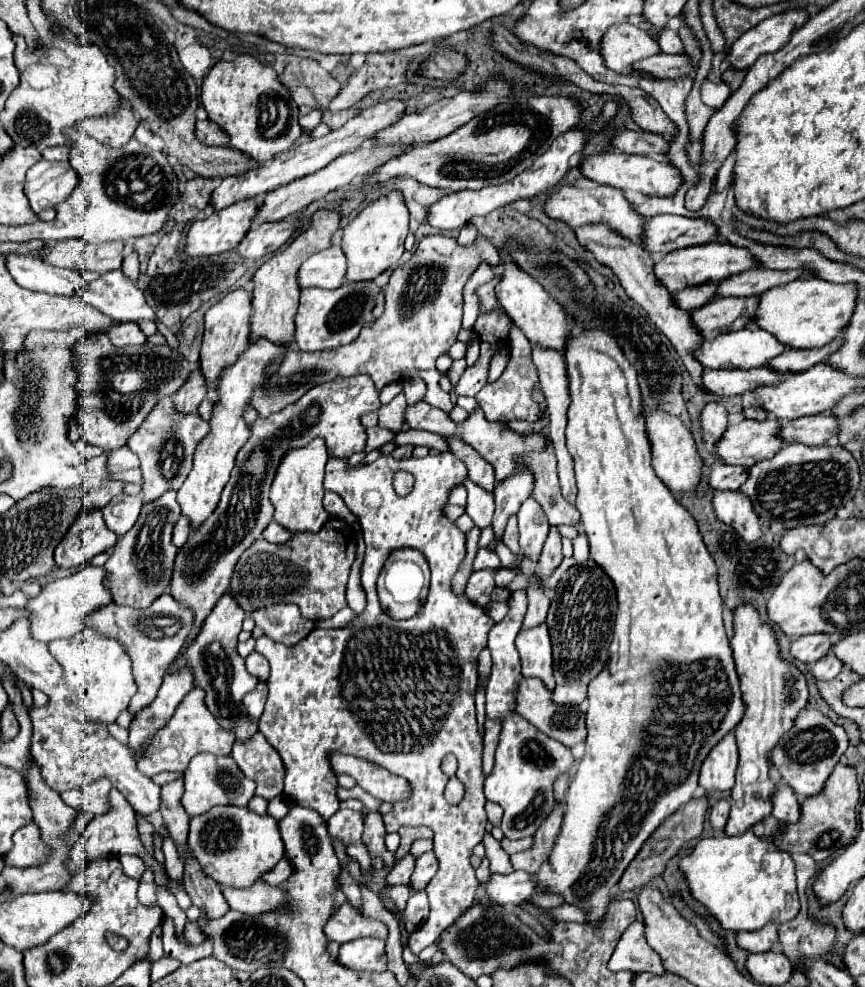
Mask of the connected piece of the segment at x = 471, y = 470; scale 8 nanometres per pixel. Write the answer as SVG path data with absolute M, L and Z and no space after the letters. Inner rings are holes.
M462 459L462 463L468 467L468 477L476 481L486 491L494 489L494 467L486 459Z

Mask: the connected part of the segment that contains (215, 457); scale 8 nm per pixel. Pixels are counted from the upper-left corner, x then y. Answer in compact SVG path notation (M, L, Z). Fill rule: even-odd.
M268 339L250 341L248 349L230 367L222 369L218 377L218 387L216 387L220 399L214 403L214 409L212 409L210 433L198 443L194 451L194 467L190 475L186 477L184 485L178 489L178 503L182 507L182 515L186 515L192 521L192 527L202 525L202 521L216 509L220 501L220 493L230 479L236 453L250 437L250 425L244 421L242 415L250 407L254 389L264 385L272 375L278 373L288 349L290 345L272 343Z

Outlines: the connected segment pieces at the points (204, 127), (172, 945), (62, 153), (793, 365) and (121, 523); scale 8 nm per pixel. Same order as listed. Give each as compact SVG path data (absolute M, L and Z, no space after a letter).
M210 119L196 123L196 137L204 145L228 145L230 143L230 135Z
M164 917L162 931L164 931L162 939L164 939L166 957L178 959L182 965L186 965L190 961L198 961L202 957L208 957L212 953L212 945L210 945L208 939L202 945L198 945L198 947L192 947L192 945L186 945L186 943L178 941L176 935L174 935L174 921L170 921L170 917Z
M60 145L60 147L46 147L42 151L42 157L48 161L64 161L70 155L70 147L68 145Z
M832 341L820 349L788 349L786 353L778 355L774 363L770 363L772 369L778 369L780 373L800 373L806 371L818 363L824 363L834 351L838 351L844 345L844 341Z
M120 493L118 497L114 497L102 509L102 515L104 515L104 521L106 521L108 529L122 537L136 523L136 519L140 515L140 509L142 509L142 499L140 497L130 497L126 493Z

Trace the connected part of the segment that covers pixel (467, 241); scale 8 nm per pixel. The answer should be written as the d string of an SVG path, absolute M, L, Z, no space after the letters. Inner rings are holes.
M466 225L464 229L460 229L460 235L458 235L456 241L458 241L460 245L472 245L472 243L476 241L476 235L478 235L478 233L476 233L476 227L474 227L474 225Z

